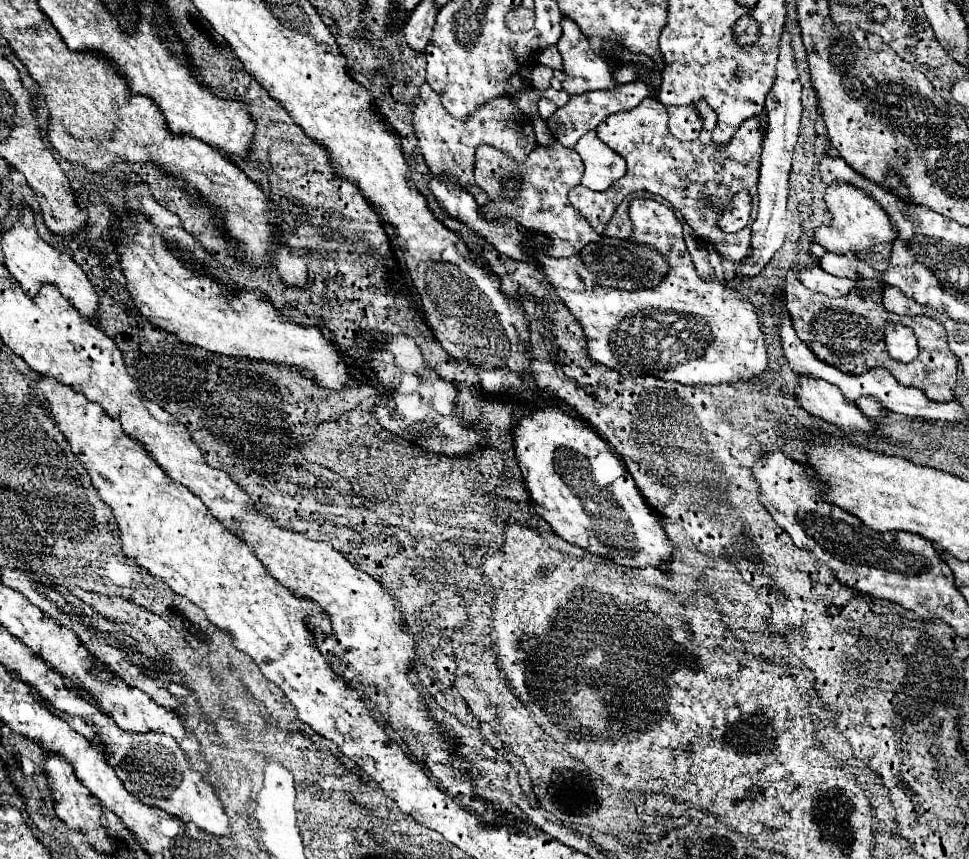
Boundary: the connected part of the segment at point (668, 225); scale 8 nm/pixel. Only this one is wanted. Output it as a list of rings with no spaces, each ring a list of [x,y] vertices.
[[[633,199],[629,205],[629,216],[633,222],[633,234],[629,240],[647,242],[661,250],[669,262],[669,272],[663,282],[653,290],[605,290],[597,284],[577,256],[571,258],[549,258],[547,254],[537,254],[539,270],[557,290],[557,296],[581,322],[587,336],[587,350],[593,362],[599,362],[607,368],[613,368],[625,376],[657,376],[665,380],[675,380],[681,384],[733,384],[743,380],[753,380],[767,370],[769,354],[765,344],[765,334],[761,330],[757,310],[751,302],[744,300],[741,292],[730,287],[724,278],[722,261],[711,264],[715,276],[705,282],[697,278],[697,270],[683,242],[681,222],[675,212],[661,202],[652,199]]]

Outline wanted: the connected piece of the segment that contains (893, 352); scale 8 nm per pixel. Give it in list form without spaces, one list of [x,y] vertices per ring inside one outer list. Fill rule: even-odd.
[[[887,322],[885,344],[887,344],[889,356],[899,362],[911,362],[915,358],[915,334],[905,324]]]

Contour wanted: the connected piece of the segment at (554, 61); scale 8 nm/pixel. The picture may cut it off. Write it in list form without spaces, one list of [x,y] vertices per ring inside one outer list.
[[[549,46],[543,52],[539,52],[535,56],[535,63],[545,64],[545,66],[549,66],[553,70],[561,70],[561,54],[557,50],[557,46]]]

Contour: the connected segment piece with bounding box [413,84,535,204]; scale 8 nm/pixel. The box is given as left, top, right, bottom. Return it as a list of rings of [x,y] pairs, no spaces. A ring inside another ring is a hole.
[[[429,84],[421,86],[421,94],[415,100],[415,114],[413,114],[413,128],[419,138],[421,152],[425,156],[425,162],[431,170],[431,174],[453,174],[457,178],[457,184],[471,192],[479,204],[489,202],[489,196],[485,190],[481,190],[473,182],[473,172],[471,172],[471,158],[473,158],[473,142],[483,142],[491,144],[499,150],[517,150],[516,154],[511,154],[517,162],[521,162],[527,156],[526,150],[535,148],[535,132],[529,116],[525,116],[517,104],[513,104],[509,98],[495,98],[483,108],[479,108],[467,122],[457,120],[447,114],[443,108],[439,96]]]

